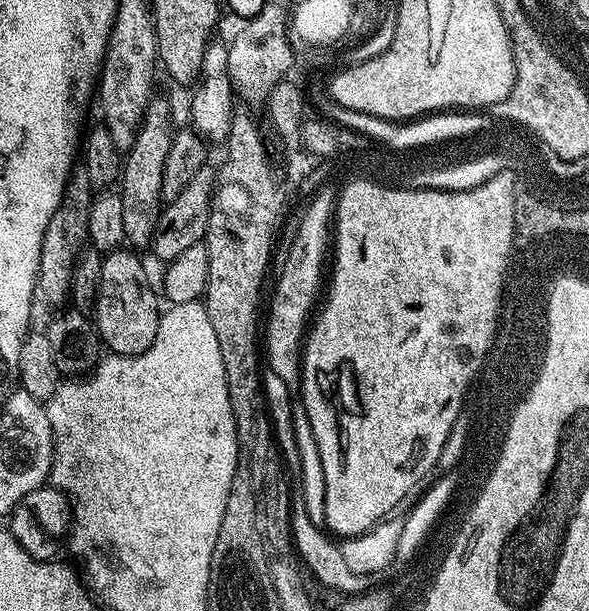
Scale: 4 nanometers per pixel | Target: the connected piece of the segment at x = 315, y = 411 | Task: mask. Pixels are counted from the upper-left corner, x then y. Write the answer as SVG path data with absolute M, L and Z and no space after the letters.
M499 173L479 186L455 192L438 188L393 190L373 182L363 185L344 184L338 190L333 226L333 260L329 265L329 288L310 326L301 354L301 404L308 413L309 423L312 424L324 468L325 521L329 529L339 529L342 532L378 525L388 515L394 514L391 512L410 495L411 488L431 468L434 470L438 466L439 457L443 454L451 428L459 415L459 393L467 382L470 369L477 364L477 355L482 354L485 335L493 319L493 299L499 297L499 257L507 254L507 217L509 201L505 187L501 189Z

